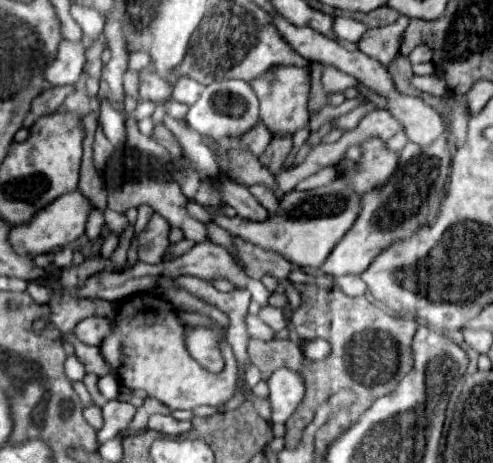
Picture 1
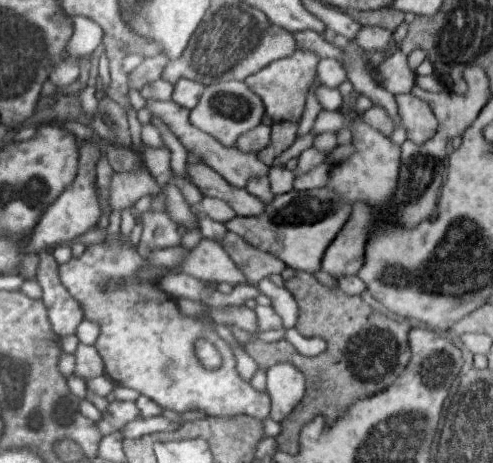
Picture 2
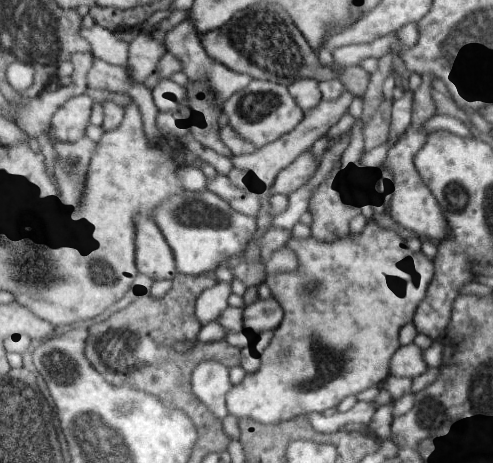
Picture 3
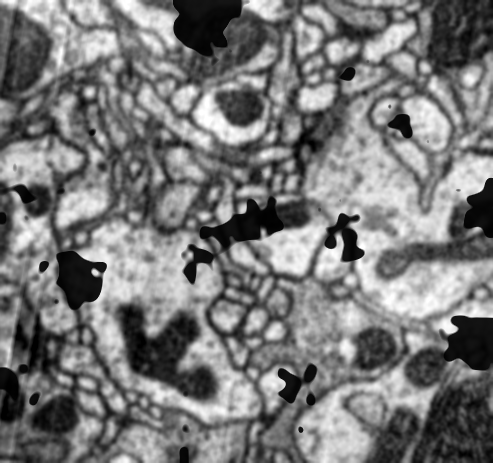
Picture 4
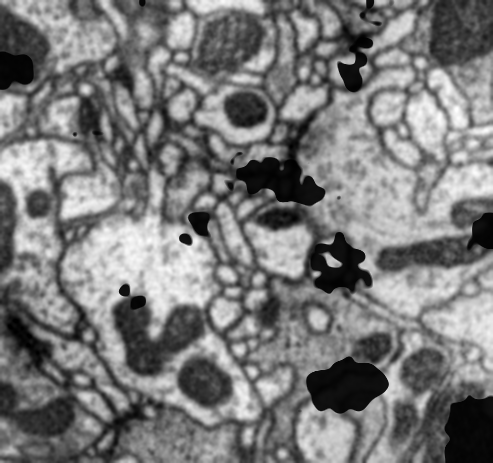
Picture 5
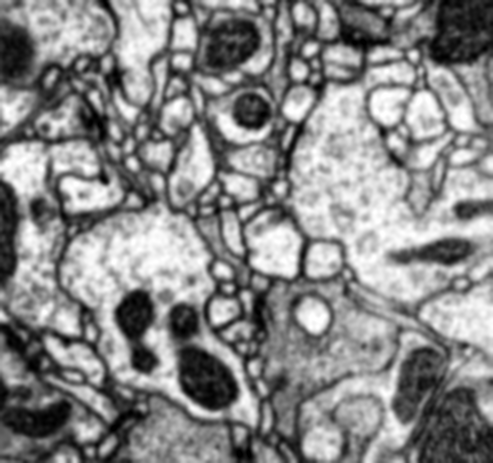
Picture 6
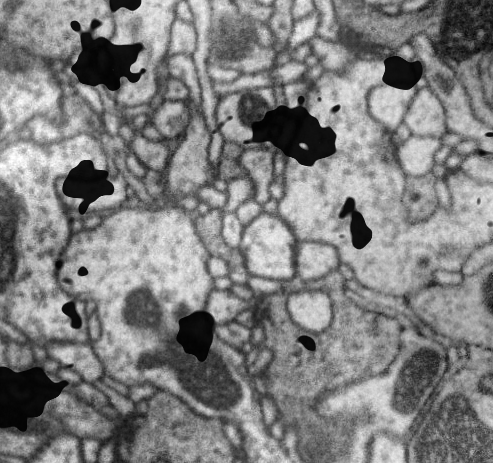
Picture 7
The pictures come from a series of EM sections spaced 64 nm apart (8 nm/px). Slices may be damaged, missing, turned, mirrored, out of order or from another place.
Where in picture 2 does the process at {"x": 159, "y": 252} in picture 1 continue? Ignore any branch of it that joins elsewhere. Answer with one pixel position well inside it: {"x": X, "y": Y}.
{"x": 160, "y": 232}

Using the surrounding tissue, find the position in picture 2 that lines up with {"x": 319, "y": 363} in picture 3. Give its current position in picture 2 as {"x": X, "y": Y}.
{"x": 173, "y": 363}

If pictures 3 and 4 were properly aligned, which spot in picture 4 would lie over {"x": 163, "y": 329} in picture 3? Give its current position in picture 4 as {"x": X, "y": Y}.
{"x": 329, "y": 329}

